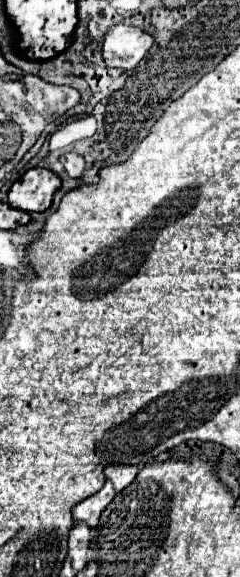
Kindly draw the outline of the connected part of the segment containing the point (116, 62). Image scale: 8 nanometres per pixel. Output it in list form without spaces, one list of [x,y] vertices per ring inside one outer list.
[[[115,24],[105,34],[103,60],[109,68],[133,70],[147,54],[151,44],[153,44],[153,38],[147,32],[135,26]]]

